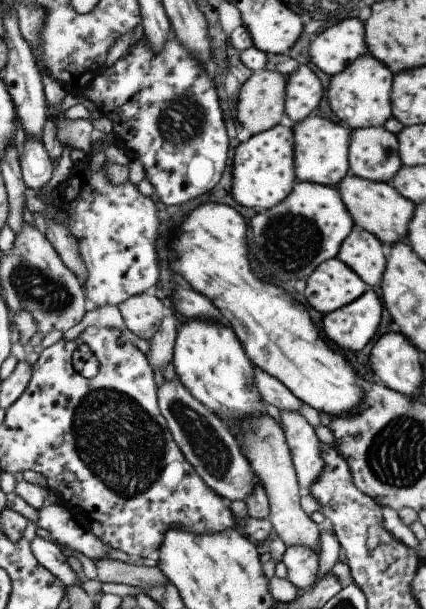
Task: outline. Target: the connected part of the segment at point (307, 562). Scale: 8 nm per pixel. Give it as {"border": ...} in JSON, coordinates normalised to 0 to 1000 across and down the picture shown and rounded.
{"border":[[[669,897],[660,923],[674,938],[671,954],[704,969],[728,967],[742,959],[746,913],[718,897]]]}

